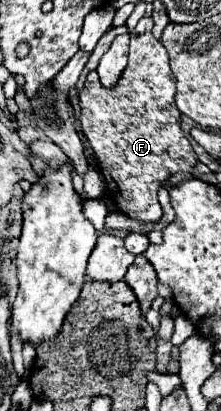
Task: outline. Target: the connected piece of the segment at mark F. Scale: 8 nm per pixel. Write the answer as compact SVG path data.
M144 16L136 30L130 34L130 60L114 88L102 88L98 74L90 72L84 88L80 90L80 124L84 136L88 138L96 160L100 162L100 172L106 180L108 198L132 220L138 222L158 222L162 218L162 208L158 202L158 188L174 172L190 172L198 158L180 130L180 110L174 104L174 74L168 66L168 52L152 36L152 18Z

